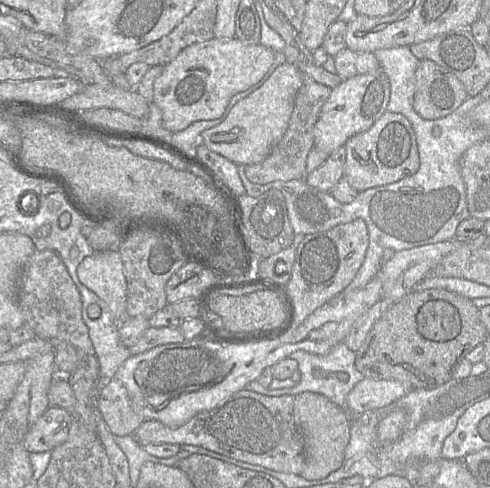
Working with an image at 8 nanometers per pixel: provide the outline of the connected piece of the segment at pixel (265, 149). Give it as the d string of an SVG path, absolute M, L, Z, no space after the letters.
M285 63L252 94L239 101L219 125L202 132L202 144L235 164L244 166L262 162L285 134L294 108L303 74L296 65Z

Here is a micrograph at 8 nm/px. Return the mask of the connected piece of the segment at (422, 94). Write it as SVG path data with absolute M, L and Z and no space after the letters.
M421 60L415 77L413 108L425 120L446 117L469 97L464 84L432 60Z

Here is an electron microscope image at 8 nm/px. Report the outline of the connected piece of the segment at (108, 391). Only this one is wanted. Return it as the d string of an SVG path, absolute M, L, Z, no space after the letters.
M115 378L108 380L98 392L96 407L109 431L116 436L134 435L144 421L134 411L125 386Z

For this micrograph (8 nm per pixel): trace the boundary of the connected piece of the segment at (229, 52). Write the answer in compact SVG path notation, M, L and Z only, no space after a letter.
M212 38L184 48L177 57L164 66L162 73L154 81L153 103L162 112L163 127L171 133L182 131L192 123L220 118L230 99L257 84L274 62L275 52L261 44L247 45L233 38L221 40Z

